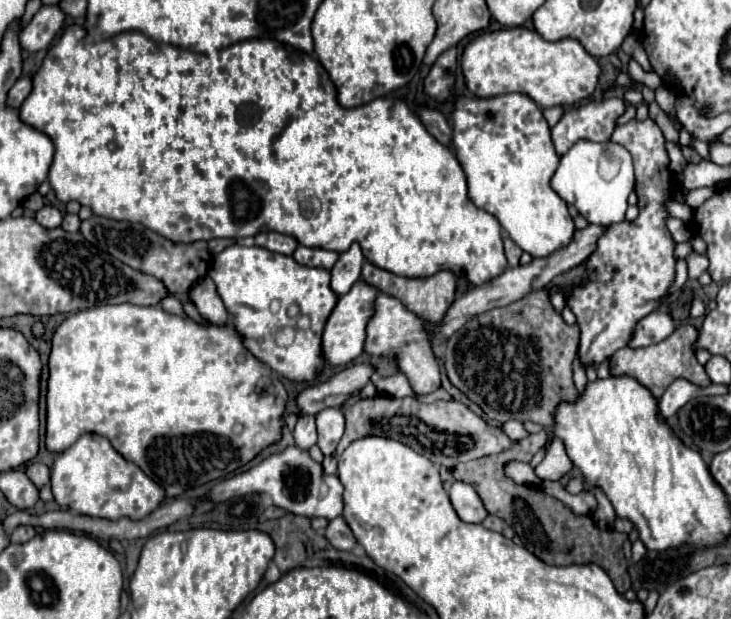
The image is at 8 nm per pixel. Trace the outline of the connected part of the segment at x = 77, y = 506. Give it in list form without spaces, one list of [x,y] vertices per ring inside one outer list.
[[[94,433],[82,435],[70,449],[56,457],[52,467],[52,493],[58,505],[64,505],[74,513],[110,521],[118,521],[122,517],[132,521],[144,519],[156,511],[166,497],[164,489],[146,477],[138,465],[126,461],[118,451],[112,449],[106,437]]]

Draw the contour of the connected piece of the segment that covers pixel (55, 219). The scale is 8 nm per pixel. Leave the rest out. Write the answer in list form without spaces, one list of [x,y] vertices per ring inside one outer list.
[[[46,205],[46,207],[42,207],[40,211],[36,211],[36,217],[34,217],[42,227],[48,227],[48,229],[54,229],[54,227],[60,227],[60,223],[62,223],[62,215],[60,215],[60,211],[56,209],[56,207],[50,207],[50,205]]]

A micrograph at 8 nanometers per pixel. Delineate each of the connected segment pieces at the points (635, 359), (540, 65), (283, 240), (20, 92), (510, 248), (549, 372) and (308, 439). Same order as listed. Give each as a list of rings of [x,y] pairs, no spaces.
[[[680,325],[666,341],[662,341],[658,345],[640,347],[640,349],[632,349],[632,347],[618,349],[610,357],[610,373],[634,377],[638,383],[646,385],[654,393],[654,397],[662,397],[666,387],[678,377],[684,377],[684,379],[688,379],[700,387],[706,387],[706,385],[710,385],[710,379],[706,377],[704,367],[696,361],[696,355],[692,349],[696,339],[698,339],[698,331],[692,325]]]
[[[512,27],[512,29],[498,29],[498,31],[486,31],[478,37],[474,37],[460,59],[462,73],[466,87],[470,93],[476,97],[494,97],[498,93],[526,93],[532,97],[542,109],[554,107],[554,105],[574,105],[582,99],[588,99],[596,85],[598,85],[598,75],[600,75],[600,65],[598,61],[586,53],[586,49],[574,41],[574,39],[560,39],[560,41],[544,41],[536,31],[526,29],[526,27]]]
[[[268,231],[268,233],[258,233],[254,237],[256,245],[264,247],[264,249],[270,249],[274,253],[282,253],[282,255],[292,255],[294,249],[298,247],[298,241],[290,235],[282,235],[282,233],[276,233],[276,231]]]
[[[30,75],[20,77],[20,79],[14,83],[14,87],[10,89],[10,93],[8,93],[8,105],[10,105],[10,107],[20,107],[22,101],[30,95],[30,91],[32,91],[32,77],[30,77]]]
[[[504,239],[504,249],[506,249],[506,257],[508,257],[508,267],[516,267],[518,265],[518,257],[522,255],[522,249],[510,239]]]
[[[542,289],[528,293],[520,301],[514,301],[506,307],[492,309],[470,319],[446,341],[444,365],[452,385],[458,387],[470,401],[474,401],[490,421],[534,421],[544,429],[550,429],[554,423],[554,405],[558,405],[558,401],[562,399],[574,401],[578,393],[572,381],[572,361],[578,351],[578,341],[578,325],[566,325],[564,319],[552,309],[548,291]]]
[[[300,415],[296,429],[294,429],[294,441],[300,449],[310,449],[316,443],[316,425],[312,415]]]

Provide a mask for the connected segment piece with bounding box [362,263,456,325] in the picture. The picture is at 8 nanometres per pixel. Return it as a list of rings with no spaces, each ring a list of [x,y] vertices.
[[[364,263],[362,267],[362,281],[366,285],[376,287],[380,293],[386,293],[390,297],[396,297],[402,301],[402,305],[412,311],[414,315],[418,315],[422,321],[432,323],[432,325],[440,325],[446,311],[450,309],[450,305],[456,299],[456,279],[450,271],[440,271],[428,279],[406,279],[406,277],[398,277],[392,275],[388,271],[382,271],[378,267],[374,267],[372,263]]]

